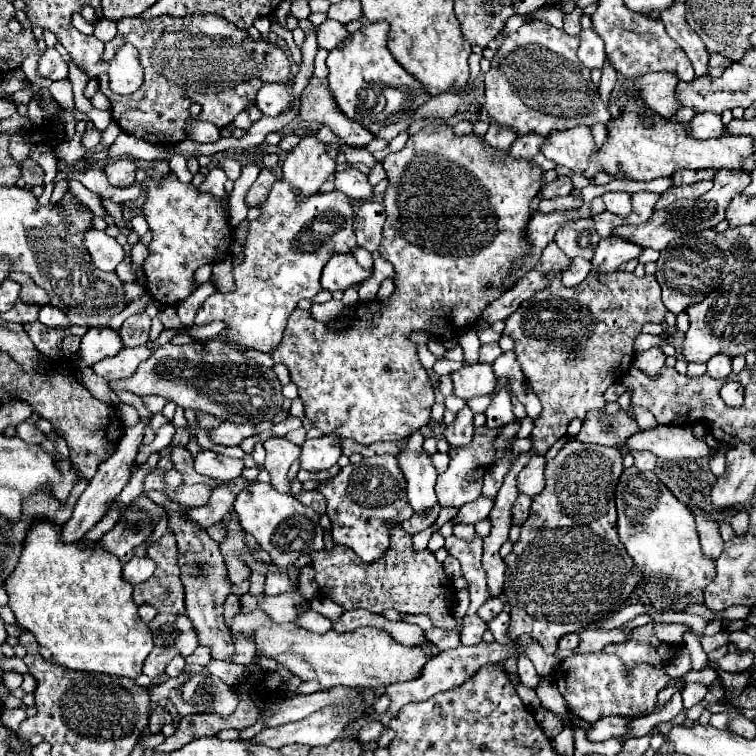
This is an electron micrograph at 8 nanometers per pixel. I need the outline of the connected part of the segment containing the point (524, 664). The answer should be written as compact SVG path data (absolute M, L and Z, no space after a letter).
M521 655L517 659L517 673L523 684L529 688L535 688L541 681L541 676L536 672L532 662Z

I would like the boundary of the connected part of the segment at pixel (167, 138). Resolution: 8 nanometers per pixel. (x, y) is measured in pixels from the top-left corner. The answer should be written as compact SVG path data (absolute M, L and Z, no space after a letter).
M199 14L199 16L185 16L185 18L175 18L175 16L159 16L153 20L143 20L143 18L123 18L117 22L117 36L105 44L103 60L109 62L115 58L115 52L131 44L139 50L139 60L145 70L145 80L141 88L129 96L115 94L109 88L109 76L101 74L99 88L101 92L111 100L111 114L113 120L121 126L123 132L133 134L135 138L141 138L151 144L177 144L189 138L185 132L185 124L189 122L191 104L201 104L201 114L195 116L197 120L207 120L215 124L217 128L225 128L235 120L239 112L243 112L249 104L253 104L257 90L267 84L267 82L281 82L287 84L291 82L291 70L289 70L289 60L283 54L281 48L269 42L253 42L249 40L251 36L247 32L241 32L235 24L229 20L223 20L223 16L215 14Z

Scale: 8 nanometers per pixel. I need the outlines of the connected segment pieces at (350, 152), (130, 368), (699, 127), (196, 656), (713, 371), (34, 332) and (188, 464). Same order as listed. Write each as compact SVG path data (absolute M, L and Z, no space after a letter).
M345 144L341 148L343 148L343 154L345 154L349 164L353 164L353 160L359 160L359 162L367 164L369 168L375 166L375 158L365 148L353 148L353 146L345 146Z
M137 346L137 348L123 348L119 354L105 358L91 368L95 374L107 378L107 380L121 380L129 378L135 374L135 368L151 356L151 350L147 346Z
M703 112L703 114L695 114L685 130L687 130L687 136L695 138L695 140L703 140L703 138L711 138L711 136L719 136L723 134L723 122L721 122L721 116L719 114L713 114L713 112Z
M197 648L191 656L187 656L185 658L187 660L187 664L199 664L199 666L207 666L209 664L209 660L211 660L211 656L209 656L209 648Z
M719 354L707 362L707 374L711 378L727 378L731 374L731 358Z
M39 321L24 324L23 327L27 334L29 334L35 347L53 361L63 356L60 349L60 340L70 335L82 337L89 328L88 326L77 325L71 325L67 329L49 328L43 326Z
M175 444L175 446L171 446L171 454L169 454L169 458L173 460L173 468L175 468L177 472L181 472L185 484L197 484L197 482L205 482L205 484L211 484L211 486L217 484L215 480L211 480L211 478L201 476L201 474L195 472L191 452L189 452L183 444Z

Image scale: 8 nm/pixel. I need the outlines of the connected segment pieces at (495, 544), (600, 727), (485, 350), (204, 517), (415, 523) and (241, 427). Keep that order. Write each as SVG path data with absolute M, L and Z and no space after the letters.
M613 272L601 276L587 276L581 286L565 288L561 280L537 292L525 300L517 312L507 318L503 334L515 340L517 362L533 392L543 404L541 416L535 420L535 428L529 436L533 448L521 454L511 464L505 482L495 498L495 506L489 514L493 528L483 540L483 568L487 572L487 586L491 596L499 596L503 590L505 564L499 556L501 544L509 538L511 508L517 492L517 474L531 456L545 456L545 452L565 436L565 430L573 418L585 418L589 412L599 412L605 406L605 390L625 376L635 360L633 342L641 334L643 324L663 324L667 308L661 302L661 288L655 276L637 278L633 272Z
M625 716L601 718L593 724L587 738L591 742L603 742L603 740L609 740L609 738L621 738L625 742L629 738L629 724L631 722L633 722L633 718L625 718Z
M493 342L493 344L485 344L485 346L481 346L479 362L493 364L493 362L495 362L495 358L497 358L497 356L501 356L501 354L503 354L503 352L501 352L501 348L499 348L499 344L497 344L497 342Z
M219 486L209 502L205 506L199 506L199 508L187 508L187 516L191 520L195 520L201 528L209 528L211 524L215 522L221 522L223 516L227 516L233 508L233 502L235 502L235 496L227 490L227 486Z
M437 506L437 510L433 510L433 514L413 514L409 520L405 520L405 522L401 524L401 528L403 528L407 534L423 532L423 530L427 530L427 528L435 522L439 510L441 510L441 508Z
M221 422L219 426L207 430L209 438L215 444L223 444L223 446L237 446L243 438L247 436L255 436L255 426L253 424L233 424L233 422Z

